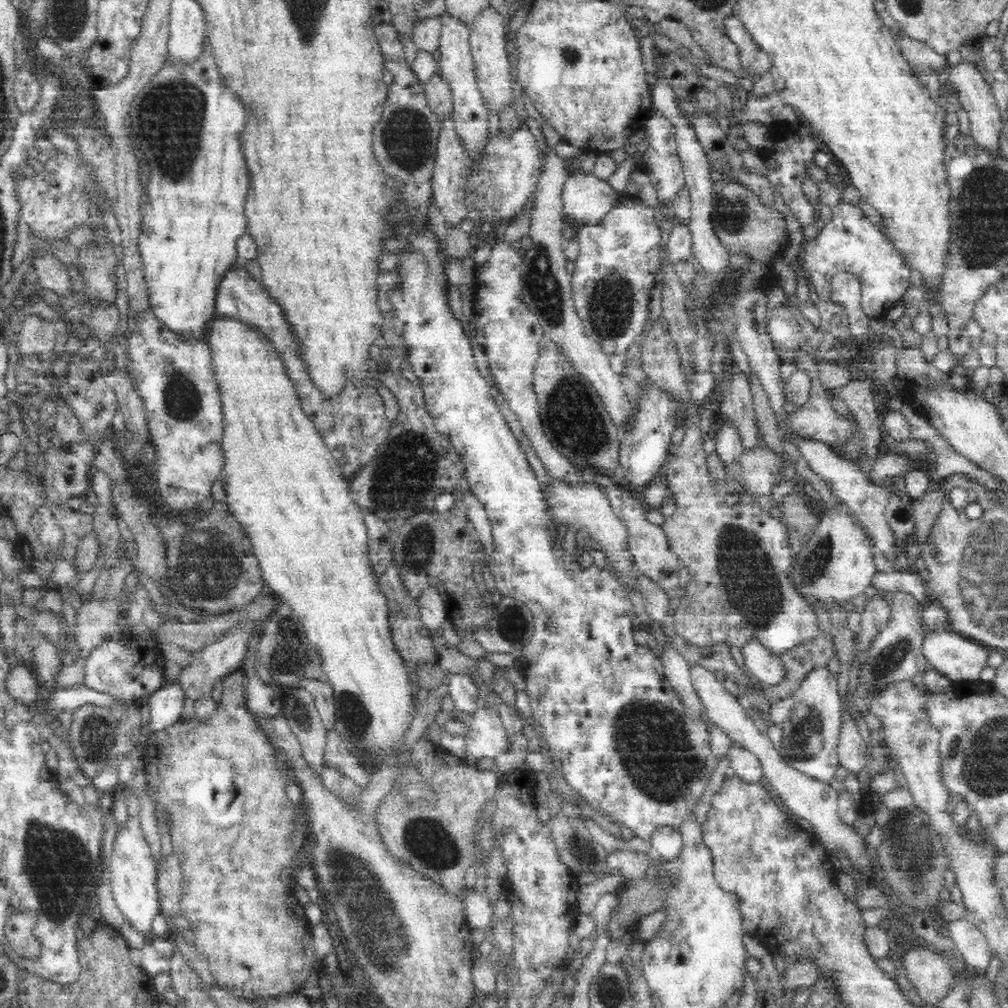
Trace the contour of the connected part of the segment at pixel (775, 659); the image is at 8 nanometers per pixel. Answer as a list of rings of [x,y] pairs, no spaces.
[[[756,638],[740,645],[742,662],[752,675],[766,683],[778,683],[783,676],[780,657],[772,655]]]

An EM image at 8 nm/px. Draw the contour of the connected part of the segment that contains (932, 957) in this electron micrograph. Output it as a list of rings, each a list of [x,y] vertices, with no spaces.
[[[912,948],[901,956],[902,976],[929,1004],[942,996],[952,982],[954,970],[944,955],[925,948]]]

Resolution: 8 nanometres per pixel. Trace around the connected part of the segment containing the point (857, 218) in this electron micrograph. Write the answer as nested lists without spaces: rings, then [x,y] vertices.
[[[841,201],[829,207],[830,212],[832,212],[830,220],[826,224],[824,223],[824,226],[816,233],[816,236],[809,237],[808,240],[804,241],[800,255],[796,256],[794,260],[790,260],[788,266],[797,276],[804,277],[808,281],[809,288],[814,288],[819,298],[827,300],[828,303],[841,303],[839,291],[835,286],[836,279],[840,274],[850,272],[858,276],[858,280],[860,280],[858,302],[856,302],[855,306],[847,306],[845,303],[841,304],[844,304],[846,308],[854,307],[860,309],[862,313],[870,318],[884,318],[888,311],[894,308],[902,299],[909,285],[911,273],[901,264],[900,257],[894,253],[894,249],[888,245],[882,233],[876,229],[876,225],[873,225],[859,208]]]

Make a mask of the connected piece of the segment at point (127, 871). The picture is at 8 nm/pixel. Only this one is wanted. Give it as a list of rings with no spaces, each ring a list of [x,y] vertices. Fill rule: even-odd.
[[[138,817],[128,818],[126,827],[116,834],[109,866],[110,887],[112,887],[112,895],[114,895],[118,910],[123,914],[124,921],[126,920],[136,930],[136,934],[148,940],[148,934],[152,932],[151,922],[160,912],[157,886],[158,867],[141,835]]]

